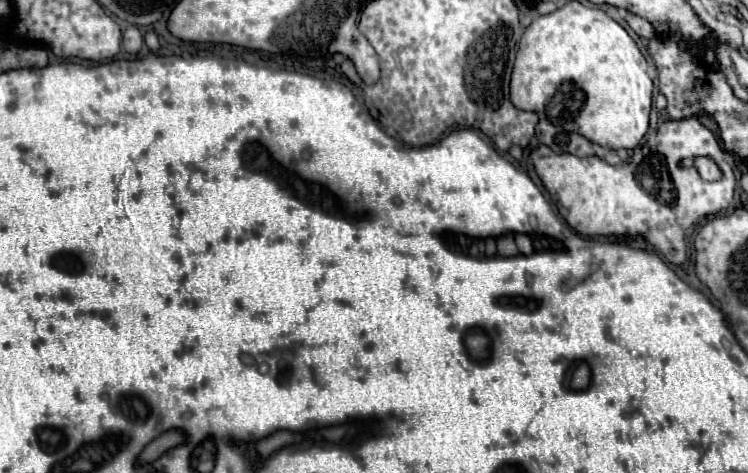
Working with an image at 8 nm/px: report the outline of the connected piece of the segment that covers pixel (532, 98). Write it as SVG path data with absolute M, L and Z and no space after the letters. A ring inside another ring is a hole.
M566 2L562 8L546 14L546 16L538 16L522 34L518 48L516 48L516 62L514 62L514 72L512 72L512 82L510 82L510 102L520 108L520 110L532 110L538 112L540 116L548 118L554 126L568 130L568 132L578 132L582 136L586 136L590 142L600 144L600 146L608 146L612 150L620 150L620 148L636 148L640 144L640 140L644 138L644 134L648 132L648 120L650 120L650 108L652 108L652 78L648 76L648 62L642 56L642 52L638 50L636 42L630 38L630 34L616 22L612 20L606 12L602 12L600 8L588 8L580 2Z

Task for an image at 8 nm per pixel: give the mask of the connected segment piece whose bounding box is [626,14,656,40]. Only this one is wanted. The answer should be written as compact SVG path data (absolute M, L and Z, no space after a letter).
M628 14L626 22L630 24L630 28L632 28L632 30L634 30L638 36L642 36L642 38L646 38L646 40L650 40L650 38L654 38L654 36L656 36L656 30L654 30L654 26L652 26L648 20L640 18L640 16Z

